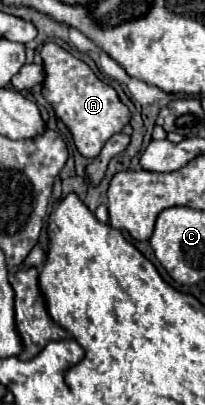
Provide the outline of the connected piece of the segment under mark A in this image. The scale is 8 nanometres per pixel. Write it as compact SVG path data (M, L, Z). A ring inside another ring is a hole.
M47 42L39 54L43 58L43 72L45 72L43 98L53 106L55 116L69 128L77 150L85 158L93 160L101 152L105 142L113 134L119 134L125 124L129 124L131 120L129 108L119 100L115 88L101 82L83 60L75 58L59 44Z

